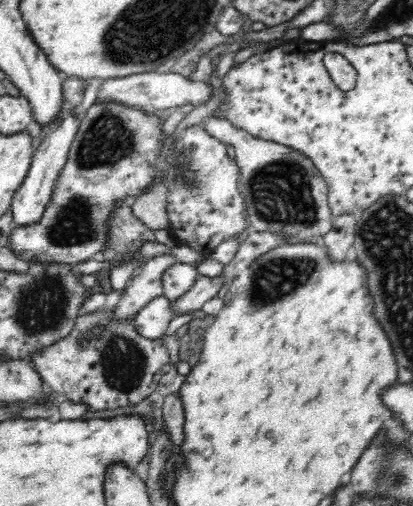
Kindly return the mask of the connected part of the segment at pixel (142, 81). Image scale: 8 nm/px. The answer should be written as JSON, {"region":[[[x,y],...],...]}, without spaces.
{"region":[[[144,72],[133,74],[124,78],[111,78],[103,80],[96,89],[97,104],[122,104],[130,108],[145,108],[147,110],[165,111],[172,107],[179,107],[184,103],[194,103],[201,106],[210,98],[212,87],[206,82],[190,81],[177,73],[170,72]]]}

